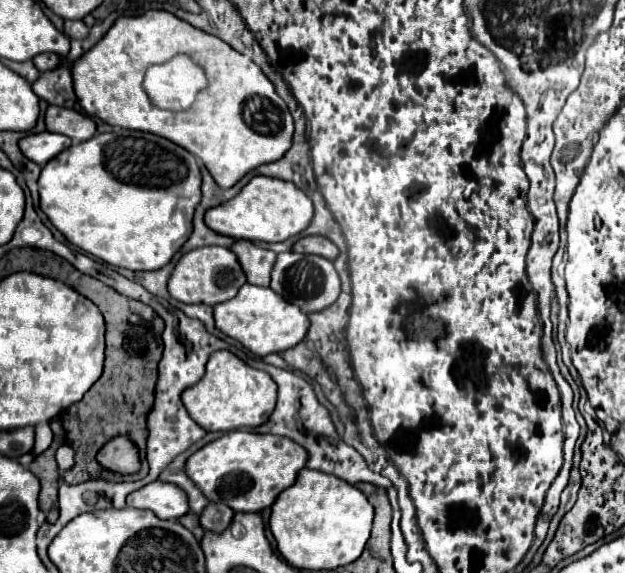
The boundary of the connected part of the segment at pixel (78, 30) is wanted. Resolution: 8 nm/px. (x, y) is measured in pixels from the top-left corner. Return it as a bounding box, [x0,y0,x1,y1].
[64,20,88,38]

